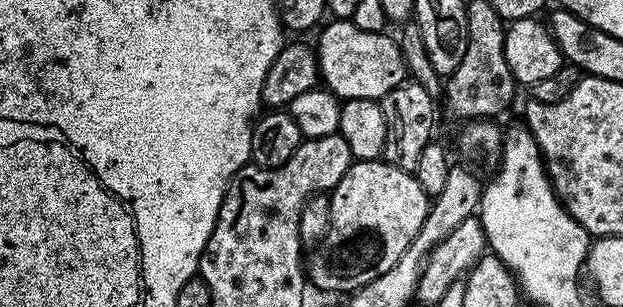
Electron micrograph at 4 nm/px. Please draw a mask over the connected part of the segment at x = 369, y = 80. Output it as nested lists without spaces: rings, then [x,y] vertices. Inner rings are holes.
[[[333,19],[315,41],[317,67],[324,88],[338,99],[371,99],[376,101],[406,80],[407,70],[403,64],[401,46],[389,38],[388,32],[368,33],[359,31],[351,19]]]

